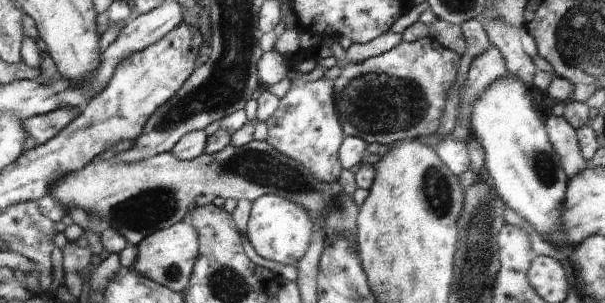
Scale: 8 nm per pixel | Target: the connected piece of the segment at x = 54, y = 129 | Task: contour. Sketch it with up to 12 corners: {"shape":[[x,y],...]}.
{"shape":[[59,108],[24,119],[27,137],[41,145],[65,129],[79,114]]}

